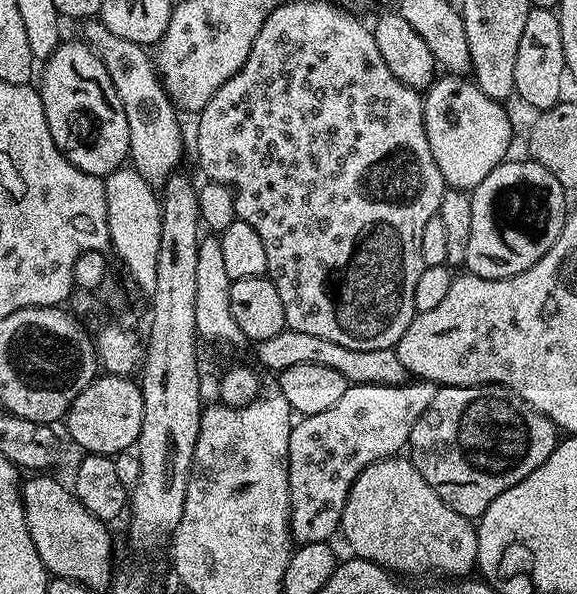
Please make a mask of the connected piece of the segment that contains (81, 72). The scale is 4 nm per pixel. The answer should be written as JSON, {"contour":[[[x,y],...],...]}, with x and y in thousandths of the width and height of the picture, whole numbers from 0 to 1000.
{"contour":[[[109,69],[75,113],[80,114],[69,120],[69,158],[76,197],[83,197],[90,237],[109,264],[132,285],[179,298],[213,279],[225,259],[222,197],[215,197],[215,177],[201,163],[201,143],[194,143],[180,103],[166,96],[151,72]]]}

